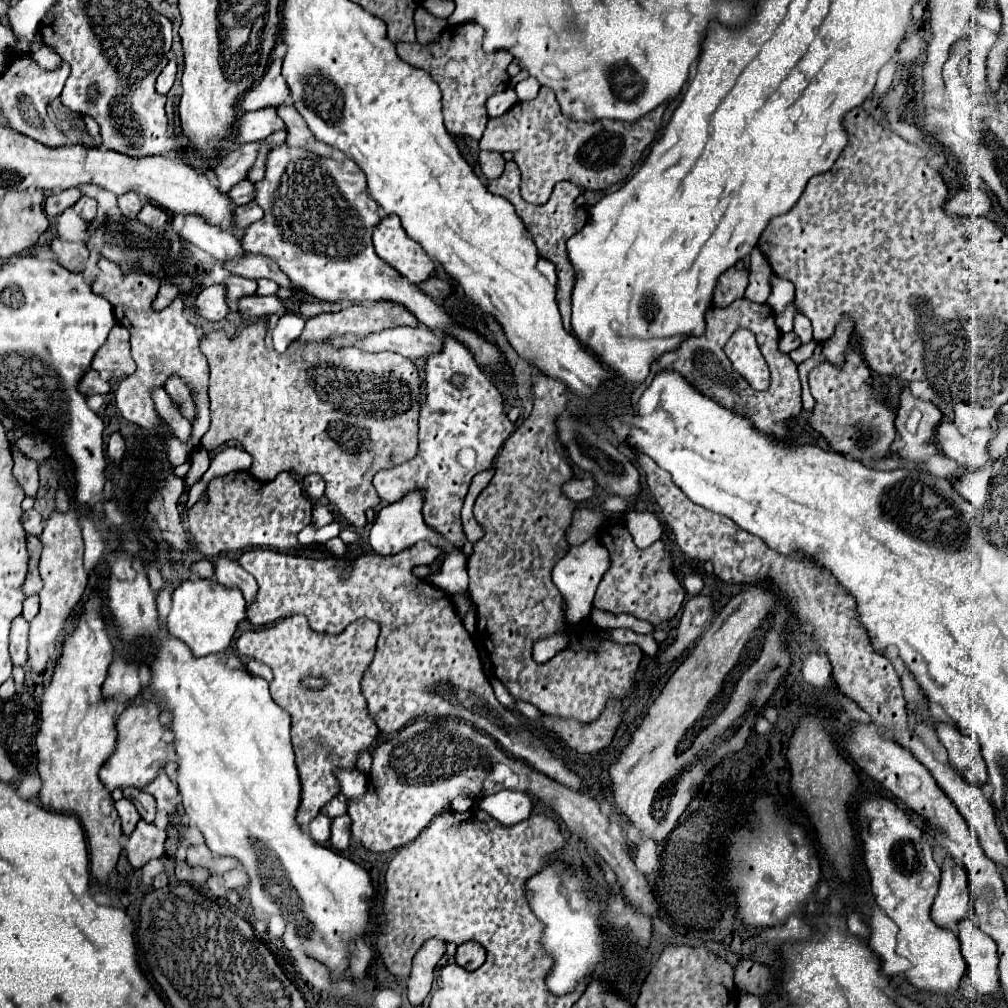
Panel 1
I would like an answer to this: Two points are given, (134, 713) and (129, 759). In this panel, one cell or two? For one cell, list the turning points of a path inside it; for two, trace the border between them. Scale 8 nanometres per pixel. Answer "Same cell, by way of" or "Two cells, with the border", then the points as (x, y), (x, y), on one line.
Same cell, by way of (126, 732)

